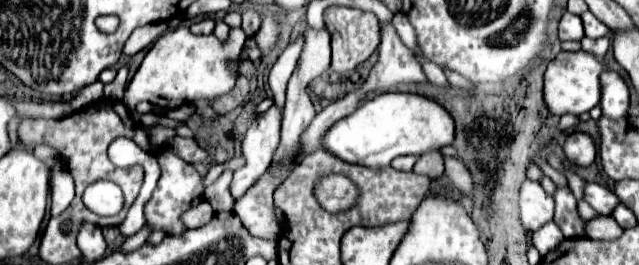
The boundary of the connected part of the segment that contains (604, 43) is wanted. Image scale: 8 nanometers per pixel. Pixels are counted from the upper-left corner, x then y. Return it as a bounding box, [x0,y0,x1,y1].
[582,36,610,58]

